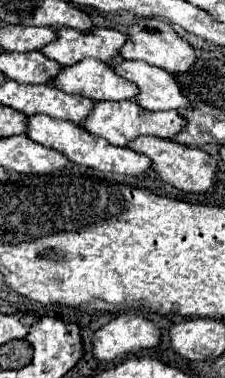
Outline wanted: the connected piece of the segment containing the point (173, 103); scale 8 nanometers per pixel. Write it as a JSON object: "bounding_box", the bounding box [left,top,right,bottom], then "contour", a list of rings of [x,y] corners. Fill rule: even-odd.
{"bounding_box":[114,61,190,111],"contour":[[[122,61],[114,69],[124,79],[136,83],[140,91],[140,95],[136,95],[136,101],[142,109],[148,109],[148,111],[174,109],[176,111],[180,107],[190,107],[188,99],[180,93],[176,79],[168,71],[160,67],[152,67],[144,61]]]}

